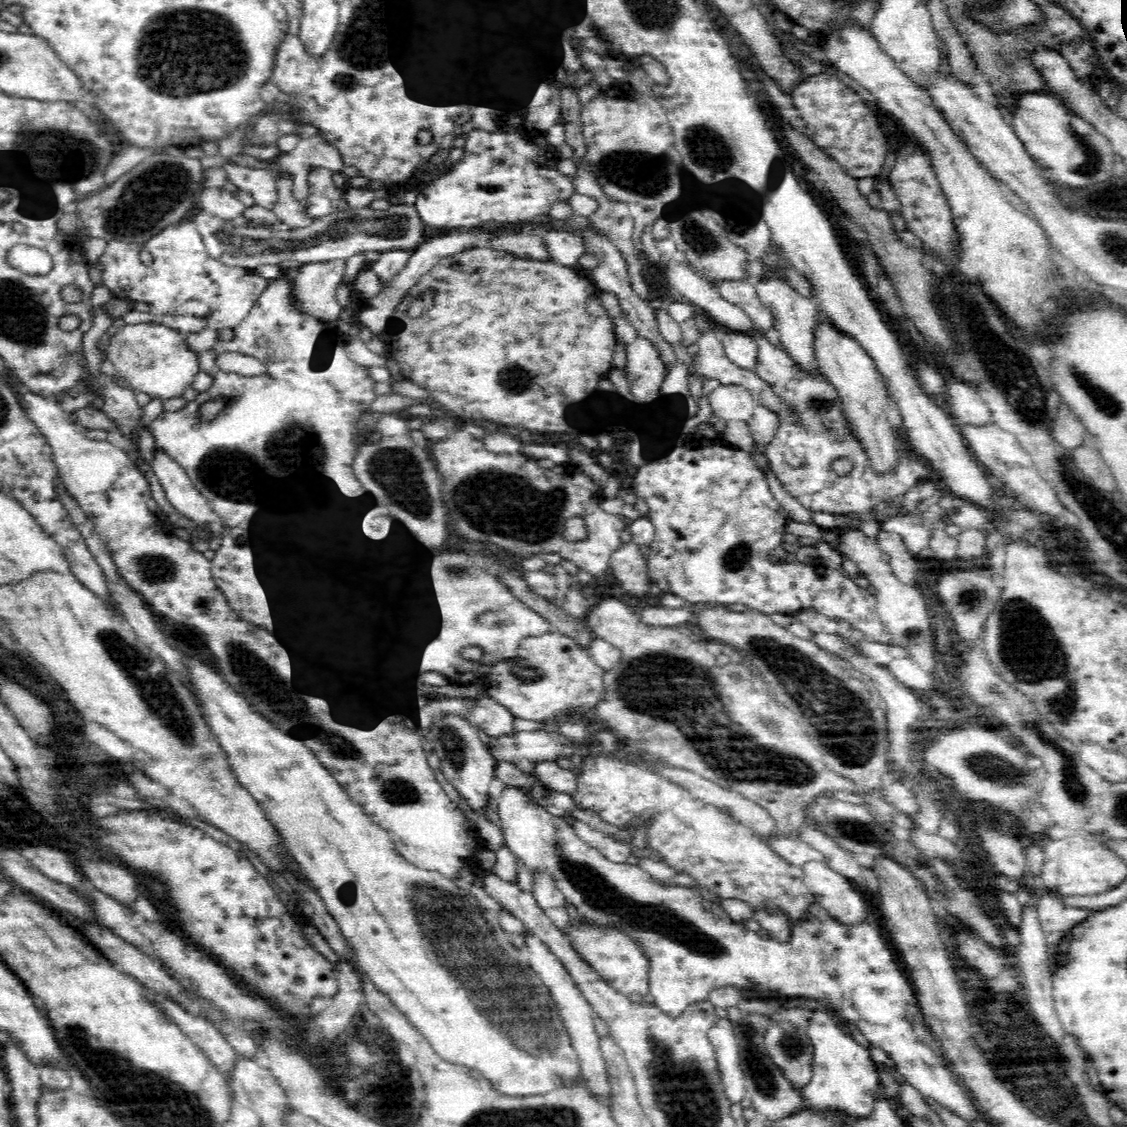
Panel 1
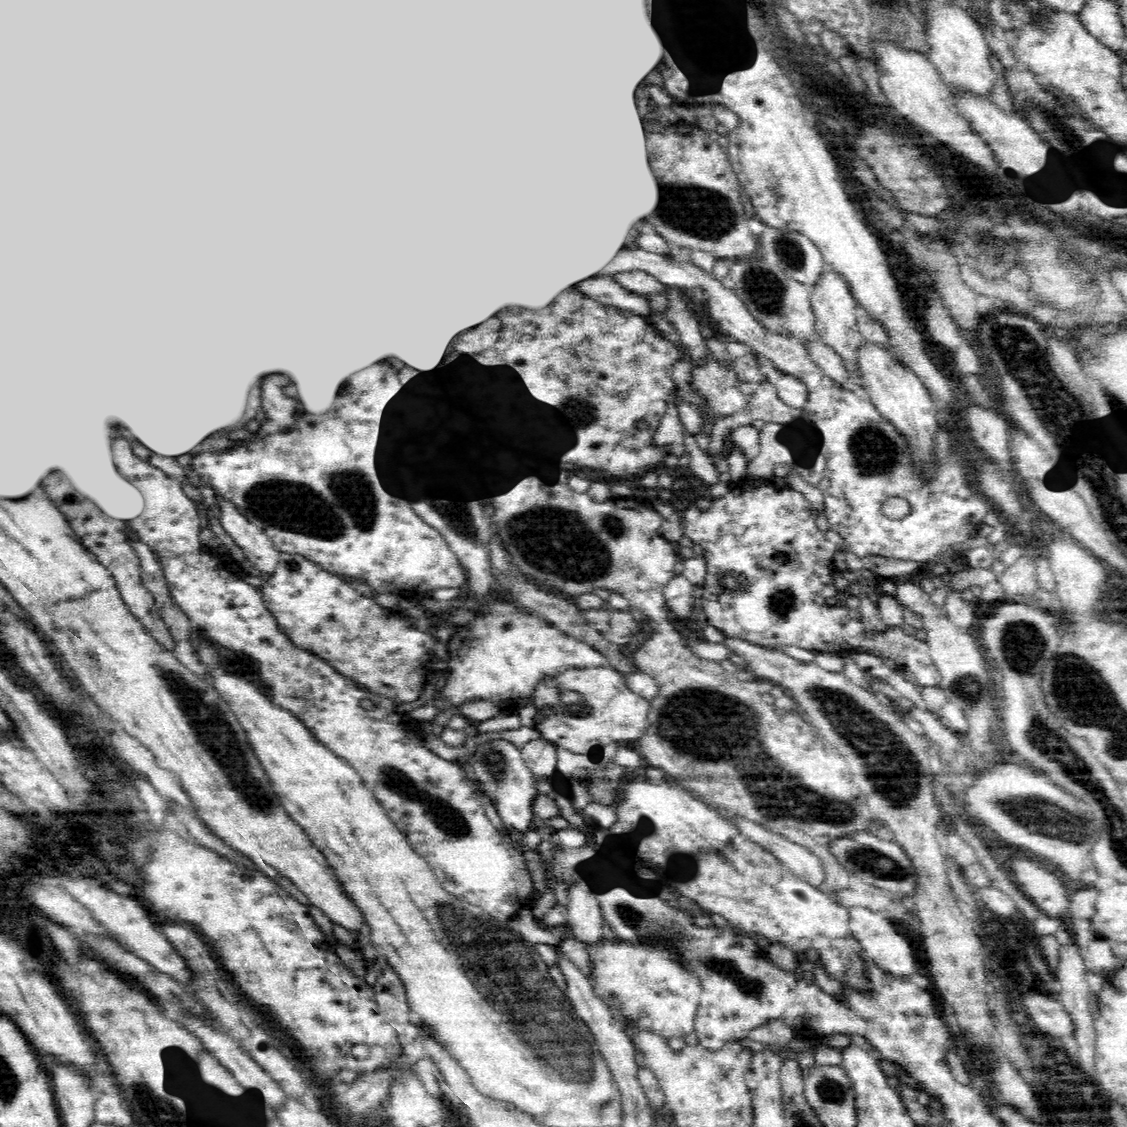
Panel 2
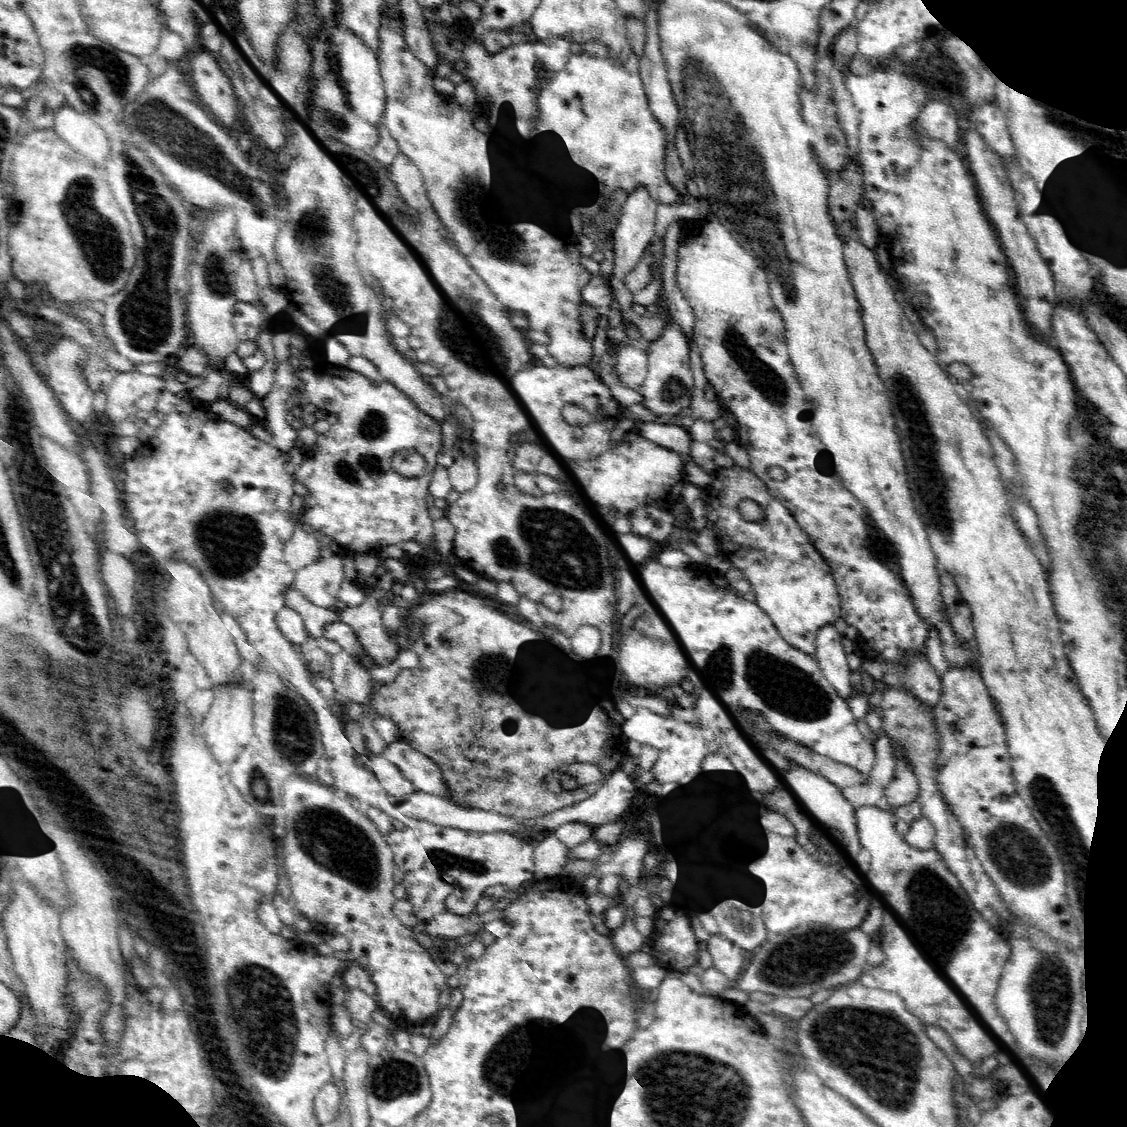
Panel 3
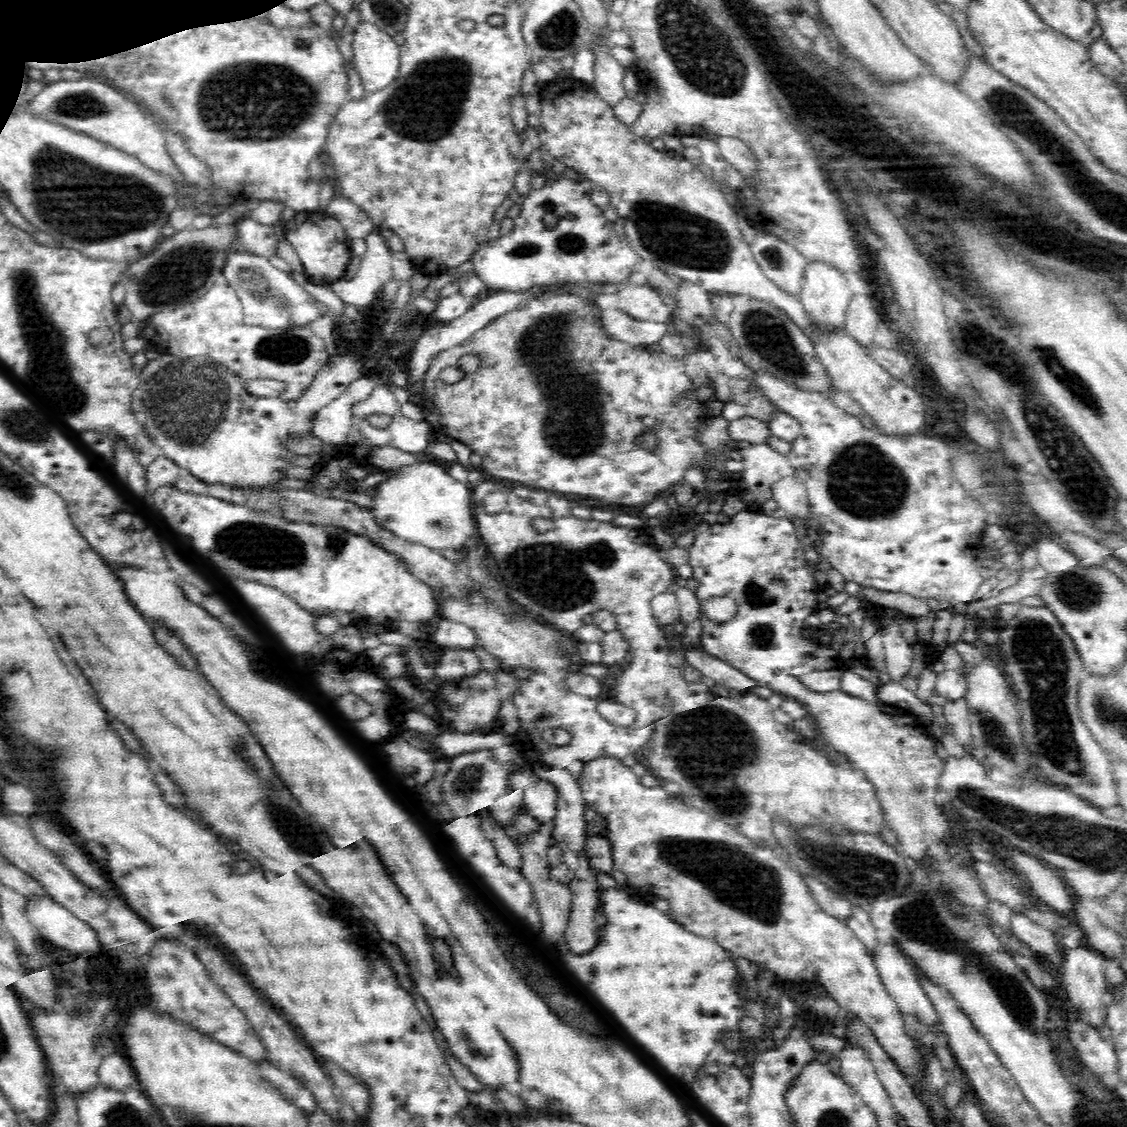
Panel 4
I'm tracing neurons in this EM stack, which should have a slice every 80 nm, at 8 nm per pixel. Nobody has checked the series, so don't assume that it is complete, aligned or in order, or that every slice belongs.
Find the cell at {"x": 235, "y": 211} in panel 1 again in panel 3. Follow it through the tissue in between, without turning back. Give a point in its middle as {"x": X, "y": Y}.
{"x": 727, "y": 956}

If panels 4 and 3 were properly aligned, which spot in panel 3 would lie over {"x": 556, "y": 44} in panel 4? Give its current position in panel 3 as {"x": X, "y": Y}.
{"x": 399, "y": 1066}

